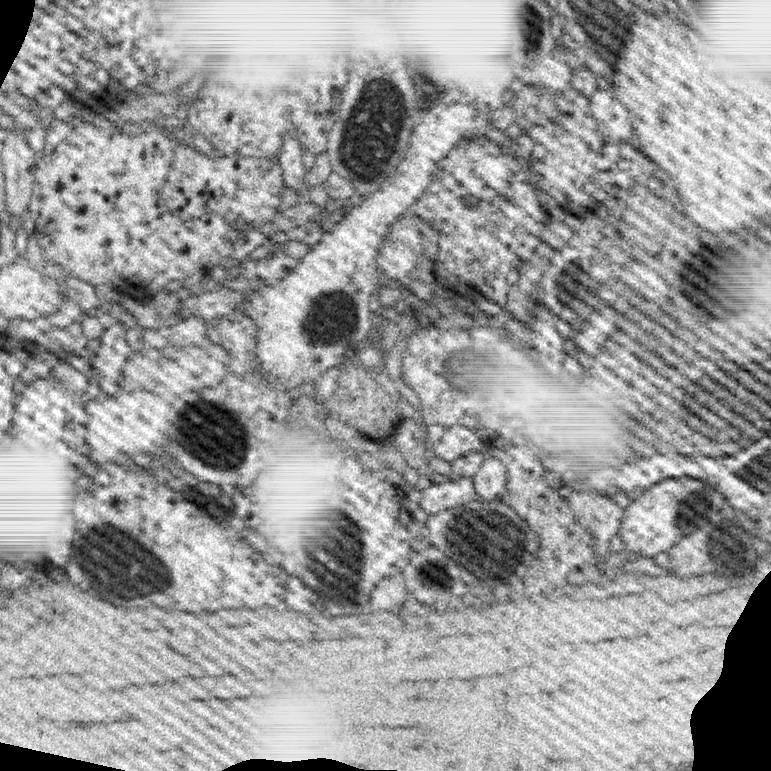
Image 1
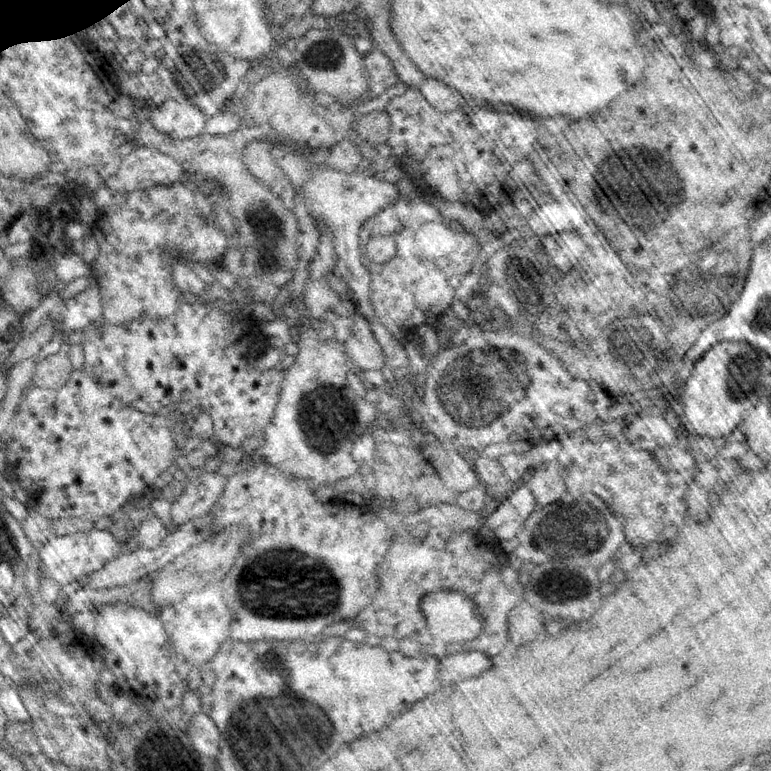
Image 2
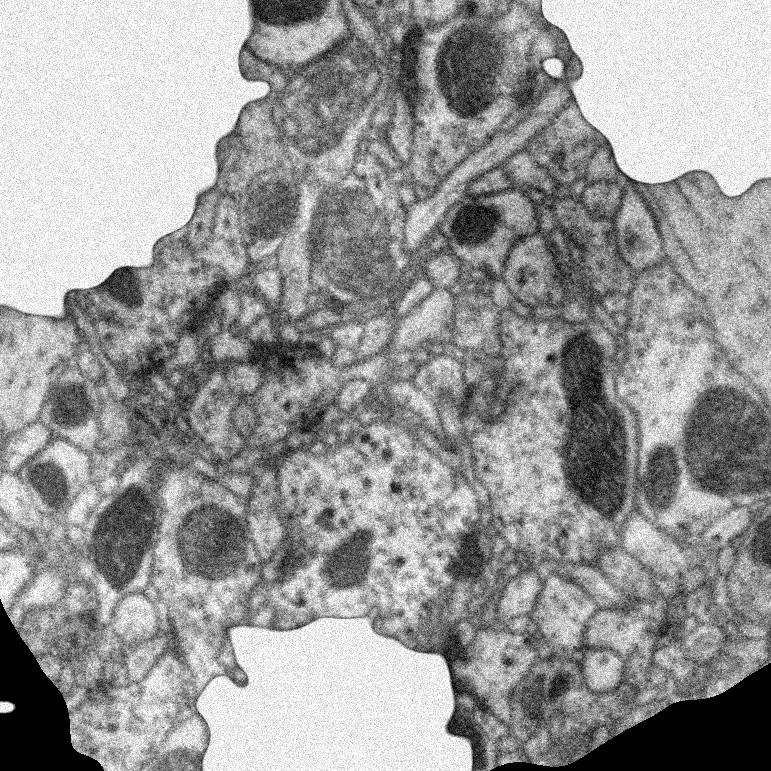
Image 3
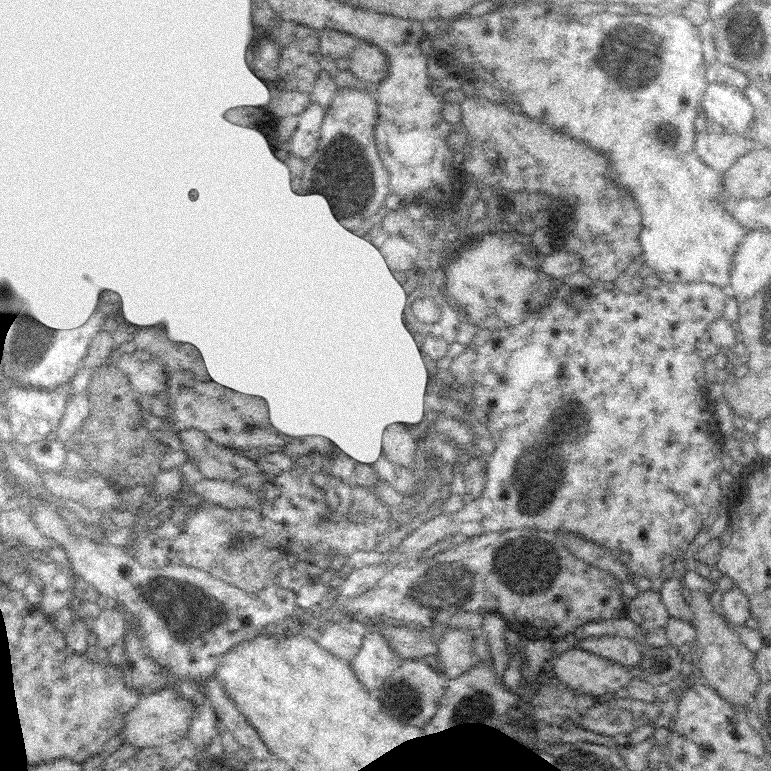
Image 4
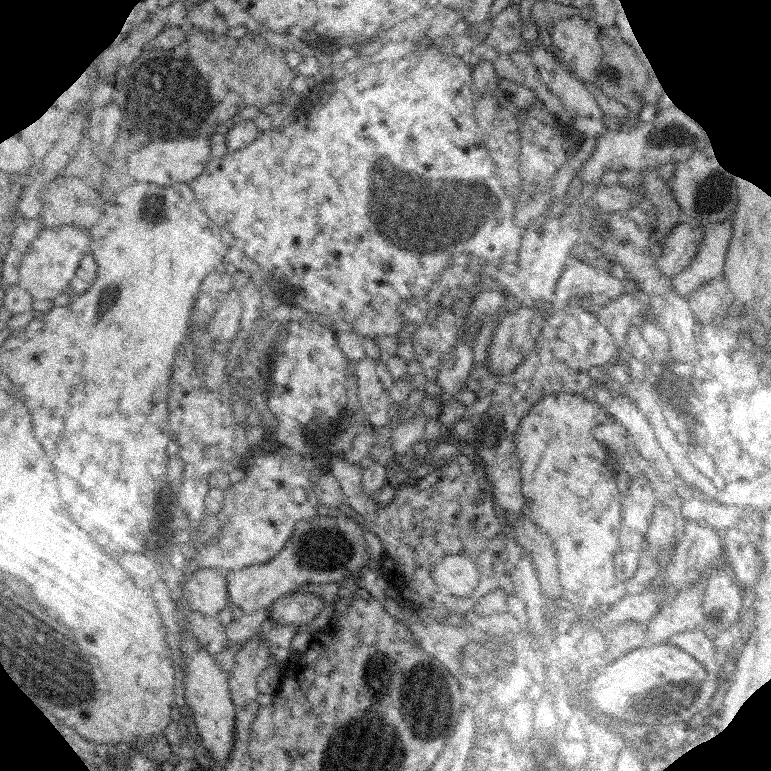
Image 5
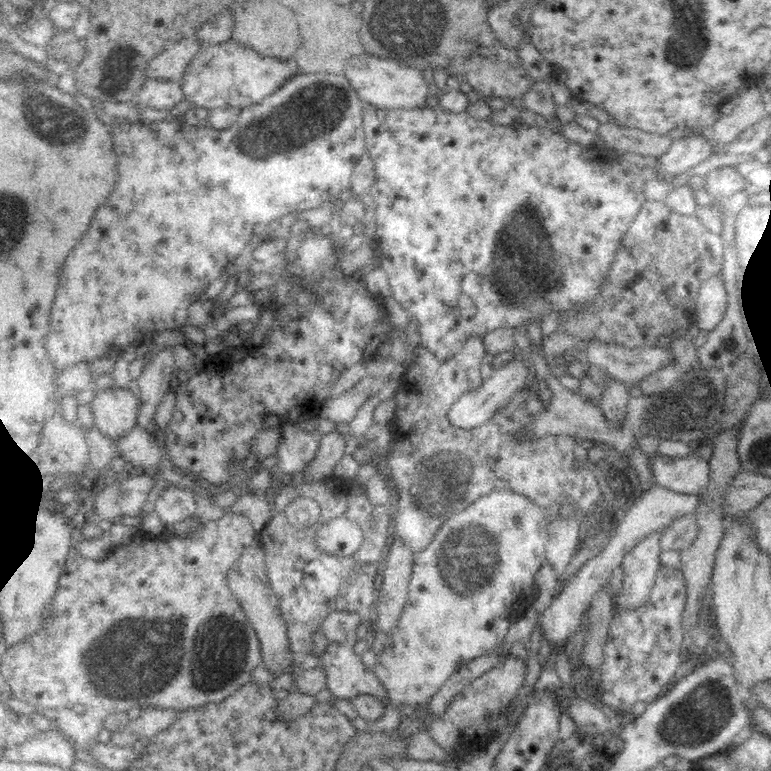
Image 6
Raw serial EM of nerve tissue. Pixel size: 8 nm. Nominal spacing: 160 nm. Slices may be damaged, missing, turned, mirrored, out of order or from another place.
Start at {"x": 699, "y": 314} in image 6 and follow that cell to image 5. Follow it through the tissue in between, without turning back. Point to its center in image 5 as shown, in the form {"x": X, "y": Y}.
{"x": 578, "y": 99}

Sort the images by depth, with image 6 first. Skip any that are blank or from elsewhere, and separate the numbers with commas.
6, 5, 4, 3, 2, 1

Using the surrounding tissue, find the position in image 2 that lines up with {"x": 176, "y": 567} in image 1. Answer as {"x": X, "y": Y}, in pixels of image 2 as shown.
{"x": 332, "y": 718}

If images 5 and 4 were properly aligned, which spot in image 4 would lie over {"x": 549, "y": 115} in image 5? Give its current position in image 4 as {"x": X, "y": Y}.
{"x": 561, "y": 617}

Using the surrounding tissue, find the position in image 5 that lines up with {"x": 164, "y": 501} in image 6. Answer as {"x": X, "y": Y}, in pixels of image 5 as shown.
{"x": 291, "y": 617}

